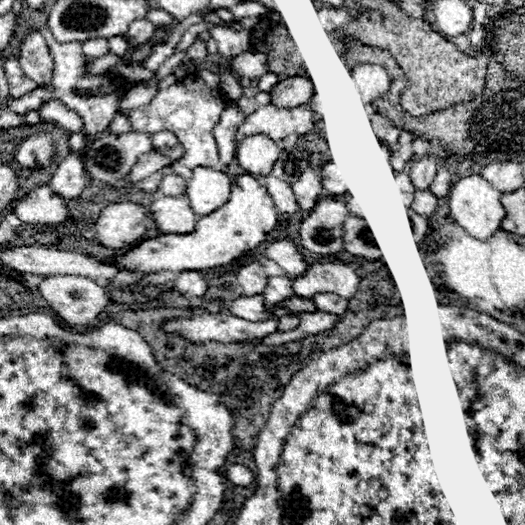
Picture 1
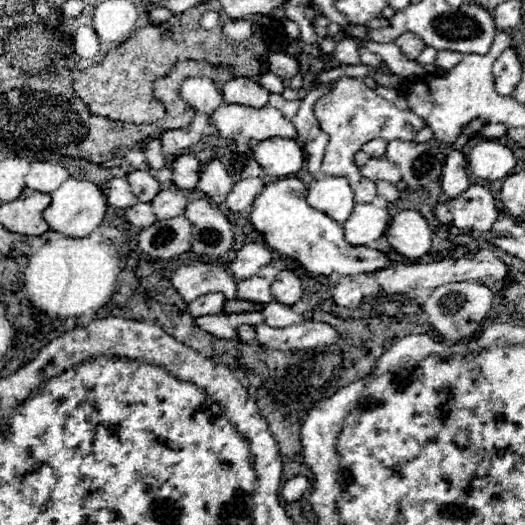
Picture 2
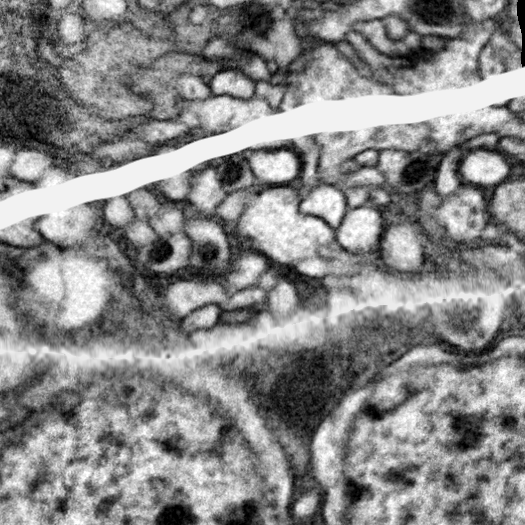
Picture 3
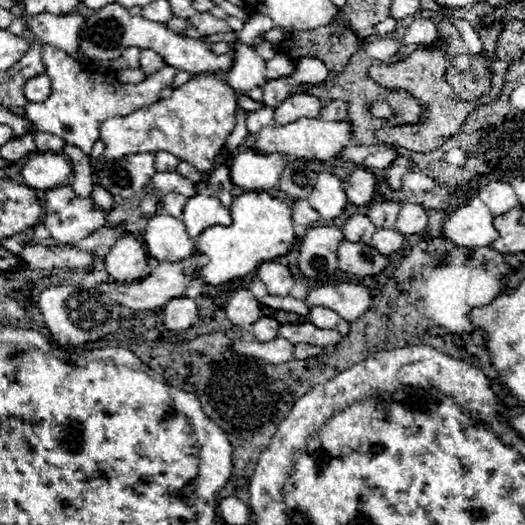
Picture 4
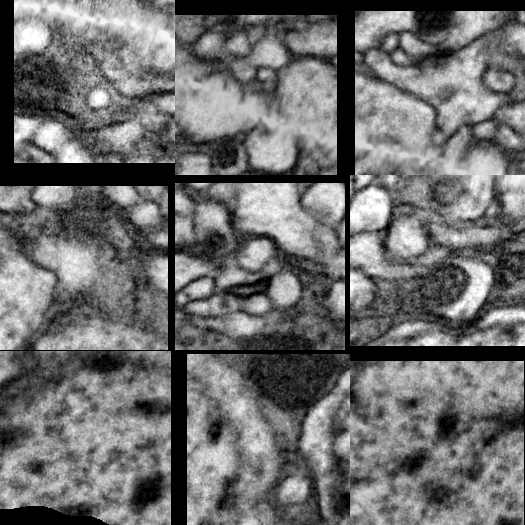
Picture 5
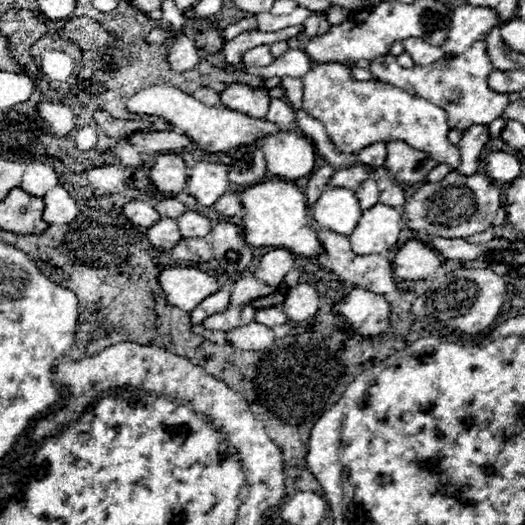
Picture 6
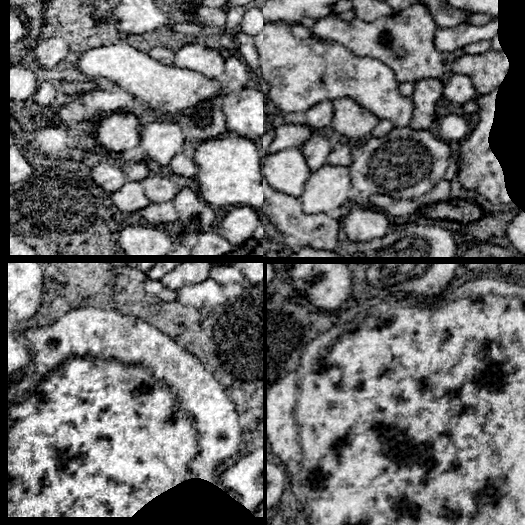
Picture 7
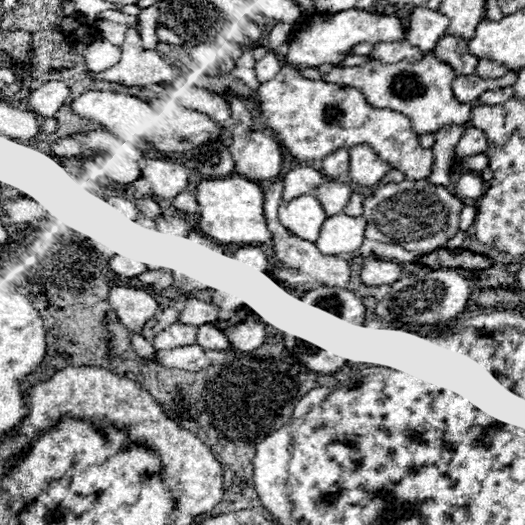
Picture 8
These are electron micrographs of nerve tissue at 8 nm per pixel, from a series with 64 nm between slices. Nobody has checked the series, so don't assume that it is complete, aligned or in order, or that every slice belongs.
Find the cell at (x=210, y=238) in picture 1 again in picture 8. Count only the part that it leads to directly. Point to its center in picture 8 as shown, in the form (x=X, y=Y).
(x=232, y=209)

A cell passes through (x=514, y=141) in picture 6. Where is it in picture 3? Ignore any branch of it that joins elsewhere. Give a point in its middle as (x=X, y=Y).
(x=522, y=150)

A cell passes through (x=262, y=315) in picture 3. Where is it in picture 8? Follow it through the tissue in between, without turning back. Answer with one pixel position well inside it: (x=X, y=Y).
(x=209, y=337)

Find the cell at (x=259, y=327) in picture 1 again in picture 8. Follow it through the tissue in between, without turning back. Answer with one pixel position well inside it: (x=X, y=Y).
(x=191, y=358)

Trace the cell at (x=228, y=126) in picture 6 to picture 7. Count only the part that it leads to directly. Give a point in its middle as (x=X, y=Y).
(x=166, y=88)

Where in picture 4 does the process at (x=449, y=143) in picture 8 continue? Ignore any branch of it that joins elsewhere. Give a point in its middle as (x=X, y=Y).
(x=82, y=175)

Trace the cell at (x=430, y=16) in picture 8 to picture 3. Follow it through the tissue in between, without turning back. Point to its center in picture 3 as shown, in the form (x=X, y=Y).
(x=489, y=4)

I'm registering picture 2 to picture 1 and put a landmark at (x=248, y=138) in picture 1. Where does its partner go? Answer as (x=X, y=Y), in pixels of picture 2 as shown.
(x=290, y=140)

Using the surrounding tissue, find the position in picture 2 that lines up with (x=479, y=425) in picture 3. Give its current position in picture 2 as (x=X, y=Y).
(x=470, y=422)

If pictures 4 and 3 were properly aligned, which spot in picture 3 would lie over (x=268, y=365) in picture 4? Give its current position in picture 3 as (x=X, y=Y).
(x=272, y=355)

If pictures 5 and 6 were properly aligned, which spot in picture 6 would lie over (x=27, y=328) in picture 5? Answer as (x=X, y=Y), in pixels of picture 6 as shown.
(x=49, y=350)

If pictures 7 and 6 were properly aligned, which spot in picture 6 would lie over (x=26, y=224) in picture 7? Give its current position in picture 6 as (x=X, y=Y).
(x=65, y=264)

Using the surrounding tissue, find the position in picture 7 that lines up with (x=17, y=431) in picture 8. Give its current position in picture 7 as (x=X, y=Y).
(x=25, y=381)

